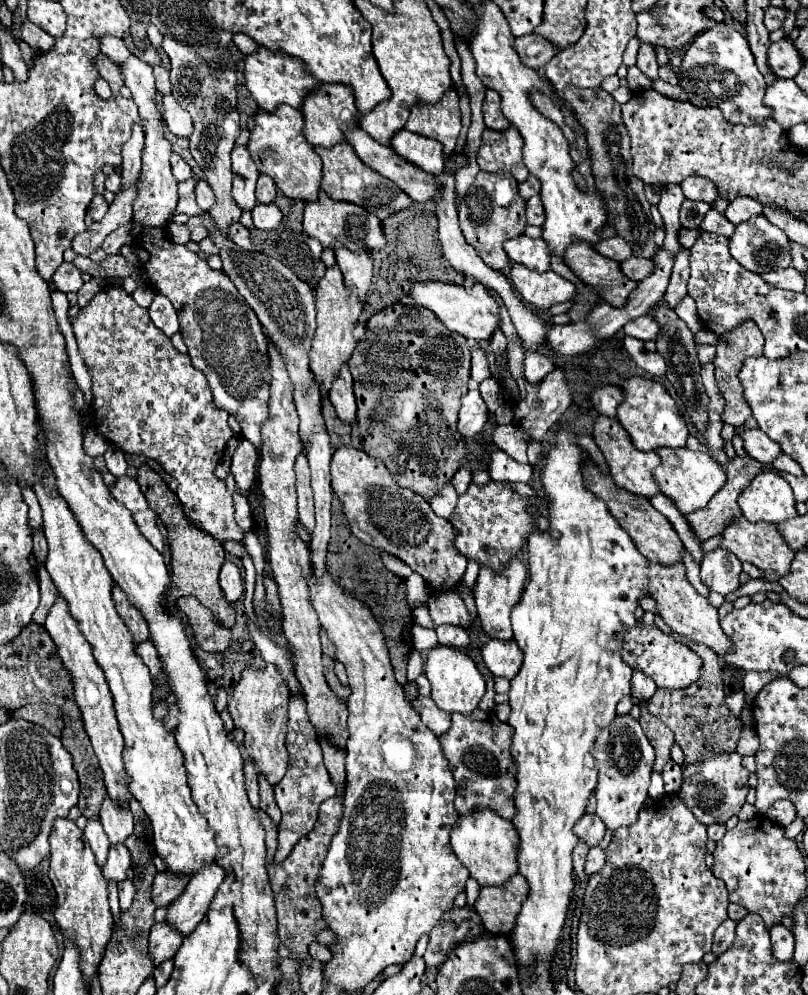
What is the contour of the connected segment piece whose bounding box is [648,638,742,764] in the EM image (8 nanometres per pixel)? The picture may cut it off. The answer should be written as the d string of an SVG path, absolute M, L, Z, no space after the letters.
M682 638L680 642L688 644L702 658L700 678L692 686L682 688L682 690L658 688L654 692L654 696L648 700L648 712L654 714L658 720L662 720L674 732L674 740L684 752L684 764L694 764L694 762L702 760L706 748L712 752L734 752L742 722L738 718L734 718L724 704L722 664L720 664L720 658L716 656L716 652L712 652L708 646L688 640L688 638Z

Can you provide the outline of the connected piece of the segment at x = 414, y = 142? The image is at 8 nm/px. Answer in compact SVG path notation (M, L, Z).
M400 130L392 138L392 148L404 156L408 162L416 164L420 170L438 176L444 170L444 152L442 144L436 142L434 138L426 136L416 136L408 130Z

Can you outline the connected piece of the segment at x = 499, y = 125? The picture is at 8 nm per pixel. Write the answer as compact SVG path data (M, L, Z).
M486 90L486 98L484 98L484 124L490 128L490 130L506 130L510 126L510 122L504 118L502 114L502 108L500 108L500 100L498 100L498 92L494 90Z

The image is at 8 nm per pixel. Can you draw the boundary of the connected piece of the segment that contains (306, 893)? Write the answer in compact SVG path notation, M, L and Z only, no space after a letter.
M328 798L320 806L316 828L308 836L304 836L296 844L296 848L292 848L290 856L284 862L268 866L270 884L274 890L274 900L276 900L276 910L278 910L278 934L280 934L282 944L290 950L290 958L280 962L280 970L284 978L296 976L298 962L302 958L308 958L308 944L314 942L316 932L324 928L324 920L320 920L320 902L316 900L316 878L320 872L320 864L328 852L332 832L336 832L336 824L340 822L342 806L344 806L344 798L340 800Z

